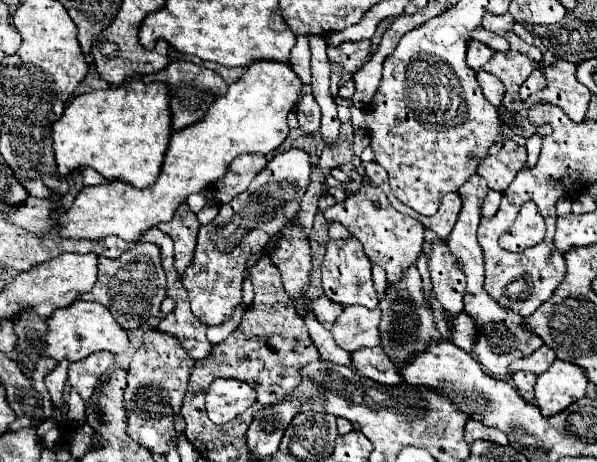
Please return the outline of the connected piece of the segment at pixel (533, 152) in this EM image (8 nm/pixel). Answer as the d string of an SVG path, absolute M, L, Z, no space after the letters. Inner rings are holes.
M532 135L530 139L528 139L528 143L526 143L526 151L528 151L528 163L524 165L524 167L528 167L528 169L532 169L534 165L536 165L536 161L538 161L538 155L540 155L540 147L542 147L542 137L540 135Z

